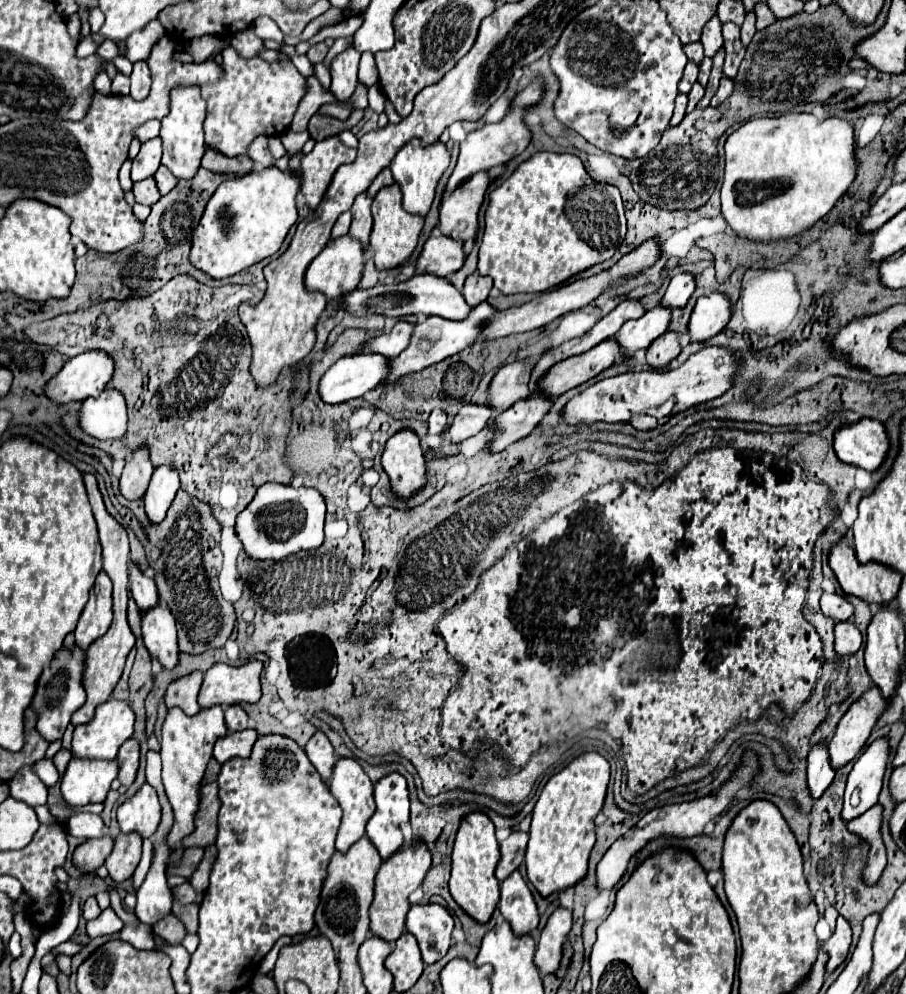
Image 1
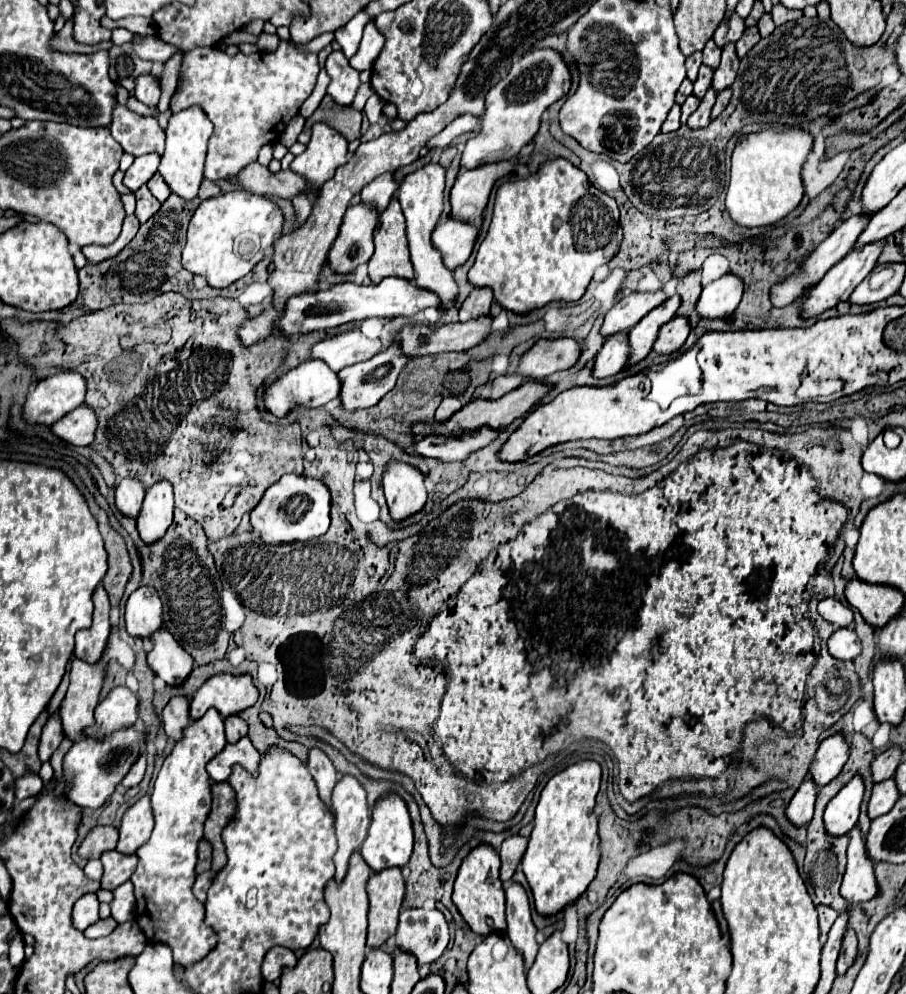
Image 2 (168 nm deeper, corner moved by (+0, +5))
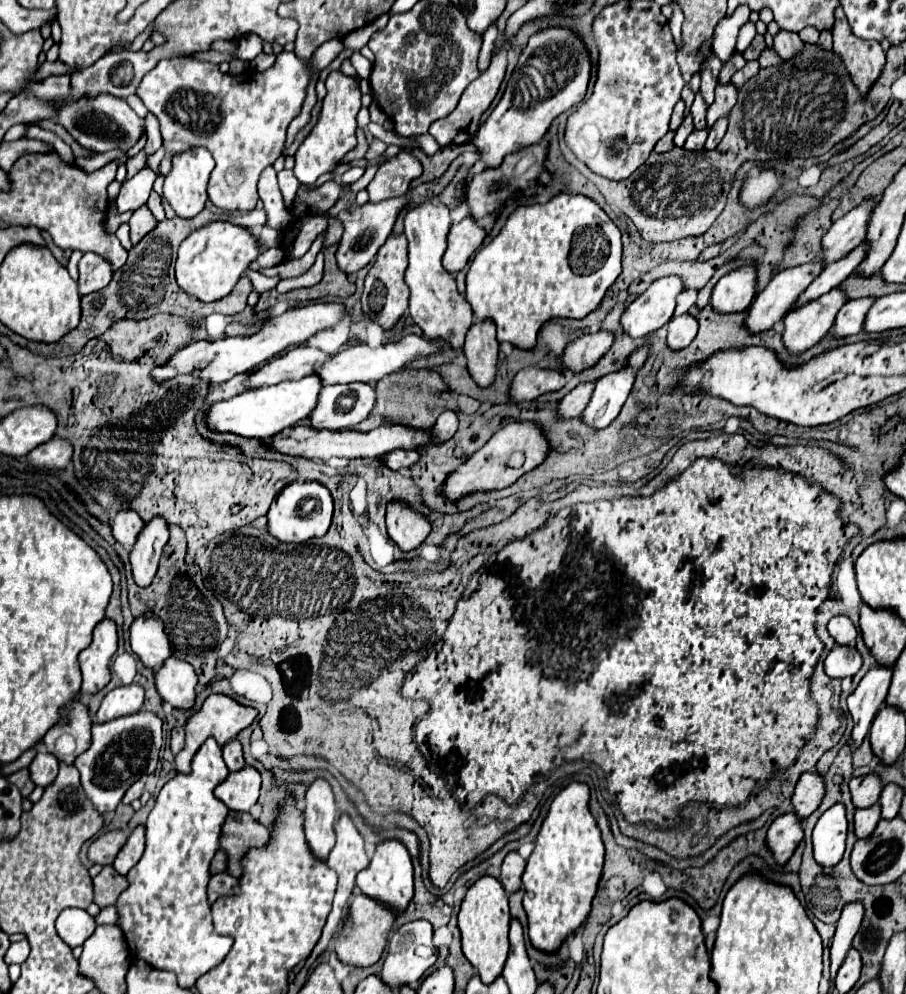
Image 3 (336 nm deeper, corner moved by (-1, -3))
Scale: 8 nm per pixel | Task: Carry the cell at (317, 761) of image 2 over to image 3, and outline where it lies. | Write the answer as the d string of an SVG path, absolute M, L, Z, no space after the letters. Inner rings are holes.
M316 777L306 791L306 841L316 857L326 859L334 847L334 821L338 817L332 787Z

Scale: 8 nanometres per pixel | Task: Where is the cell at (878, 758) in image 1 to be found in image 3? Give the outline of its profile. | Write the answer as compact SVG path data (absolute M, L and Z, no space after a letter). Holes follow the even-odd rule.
M836 803L820 817L820 821L814 827L812 833L814 859L824 867L836 865L836 861L842 859L846 849L846 835L848 835L846 807L842 803Z

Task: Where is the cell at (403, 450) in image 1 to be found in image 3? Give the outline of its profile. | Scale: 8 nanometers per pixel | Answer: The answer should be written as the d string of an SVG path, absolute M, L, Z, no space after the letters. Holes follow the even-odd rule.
M392 499L386 505L386 525L388 525L390 539L402 551L410 551L418 547L430 533L428 517L414 511L402 499Z

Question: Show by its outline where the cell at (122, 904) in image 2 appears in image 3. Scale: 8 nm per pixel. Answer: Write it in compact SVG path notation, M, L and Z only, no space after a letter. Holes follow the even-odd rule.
M112 905L112 907L104 907L104 909L100 911L100 915L96 917L96 923L98 923L98 925L100 925L100 923L118 925L118 909L116 909L116 905Z

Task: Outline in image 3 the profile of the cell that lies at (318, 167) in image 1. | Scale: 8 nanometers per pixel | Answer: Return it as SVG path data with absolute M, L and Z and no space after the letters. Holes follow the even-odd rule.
M332 71L326 79L328 95L322 103L322 113L316 123L316 127L310 131L310 135L304 139L300 149L296 151L296 165L294 175L302 185L314 185L318 177L332 173L342 157L356 147L356 115L360 111L360 85L354 77L344 75L342 71Z

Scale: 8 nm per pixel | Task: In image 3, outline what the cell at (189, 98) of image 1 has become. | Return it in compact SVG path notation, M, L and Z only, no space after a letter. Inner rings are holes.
M186 149L172 157L172 169L164 179L164 199L178 217L194 217L204 209L208 199L206 183L214 169L214 159L208 149Z

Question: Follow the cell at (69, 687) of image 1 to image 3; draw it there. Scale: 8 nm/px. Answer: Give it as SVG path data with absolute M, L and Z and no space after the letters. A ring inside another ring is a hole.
M40 751L34 757L34 761L30 763L30 775L36 785L42 785L42 787L50 785L58 775L56 757L52 757L52 753L48 753L48 751Z

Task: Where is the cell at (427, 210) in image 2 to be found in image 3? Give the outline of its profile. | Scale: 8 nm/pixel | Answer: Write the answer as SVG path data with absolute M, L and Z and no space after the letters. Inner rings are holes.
M426 197L422 203L418 203L416 207L412 207L406 213L406 217L404 217L404 233L408 237L408 255L410 255L410 265L406 269L406 283L410 287L410 315L412 315L414 323L422 327L426 337L430 337L430 339L442 337L442 339L446 339L450 343L452 349L458 349L464 343L464 335L466 335L468 327L472 325L472 307L458 293L454 277L442 267L442 261L440 261L444 251L446 251L448 229L450 229L450 209L436 197Z

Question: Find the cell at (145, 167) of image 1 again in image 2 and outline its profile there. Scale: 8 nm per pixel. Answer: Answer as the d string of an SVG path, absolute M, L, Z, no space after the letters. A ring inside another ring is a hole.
M147 153L147 155L141 155L135 159L135 163L125 171L125 179L123 179L123 185L135 193L141 185L145 185L153 173L157 171L159 167L159 155L157 153Z

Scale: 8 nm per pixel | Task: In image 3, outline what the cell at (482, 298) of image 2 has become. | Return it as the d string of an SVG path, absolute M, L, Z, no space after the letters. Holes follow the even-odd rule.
M492 319L472 323L472 329L468 329L468 337L464 341L464 353L474 381L480 387L488 387L494 381L498 367L498 341Z

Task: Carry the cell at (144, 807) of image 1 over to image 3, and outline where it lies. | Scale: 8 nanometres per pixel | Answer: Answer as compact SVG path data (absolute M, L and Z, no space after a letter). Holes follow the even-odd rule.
M138 825L138 827L130 833L126 845L120 849L118 857L114 859L114 869L116 869L120 875L126 875L126 873L136 865L136 861L142 857L142 853L144 853L144 827Z

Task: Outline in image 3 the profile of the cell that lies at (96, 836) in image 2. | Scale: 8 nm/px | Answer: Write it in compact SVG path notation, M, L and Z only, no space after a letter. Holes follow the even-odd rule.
M108 831L108 833L100 835L88 847L90 863L112 865L112 861L116 859L116 855L118 855L118 851L122 849L124 843L126 843L126 835L122 831Z

